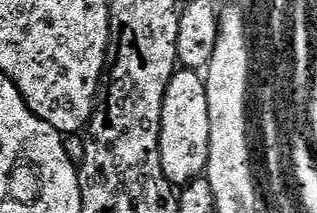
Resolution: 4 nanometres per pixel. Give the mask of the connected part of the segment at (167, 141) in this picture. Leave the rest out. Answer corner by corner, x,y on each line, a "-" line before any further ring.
177,70
166,89
160,126
160,160
166,177
173,185
187,185
207,172
210,157
210,109
206,105
204,79
195,70

